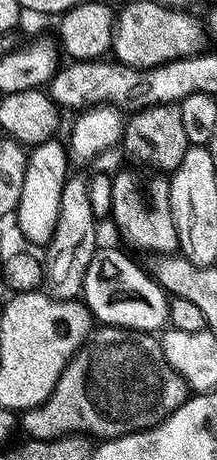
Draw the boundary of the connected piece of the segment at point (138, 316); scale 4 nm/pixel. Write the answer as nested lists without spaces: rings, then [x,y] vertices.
[[[100,249],[93,254],[84,275],[81,296],[91,316],[105,326],[152,333],[161,330],[169,322],[170,297],[147,270],[145,272],[122,251]]]

